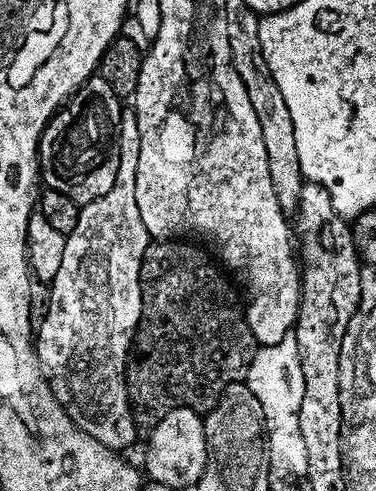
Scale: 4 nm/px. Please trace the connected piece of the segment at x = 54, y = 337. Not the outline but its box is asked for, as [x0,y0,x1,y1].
[35,111,149,450]

